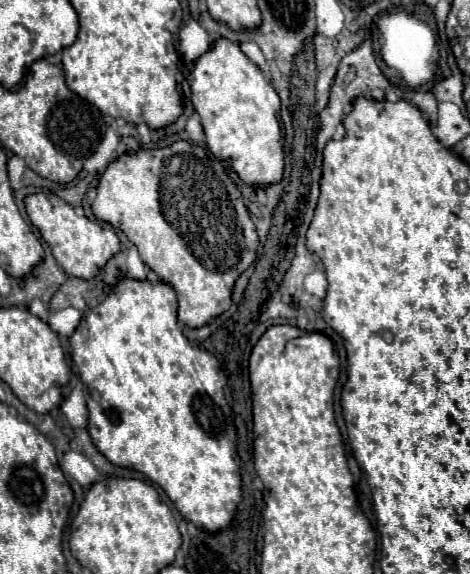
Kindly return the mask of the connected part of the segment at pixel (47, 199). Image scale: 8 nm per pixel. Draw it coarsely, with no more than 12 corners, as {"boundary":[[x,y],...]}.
{"boundary":[[54,194],[26,198],[58,266],[82,280],[120,252],[118,236]]}

